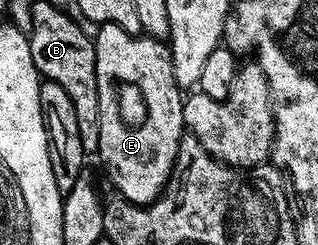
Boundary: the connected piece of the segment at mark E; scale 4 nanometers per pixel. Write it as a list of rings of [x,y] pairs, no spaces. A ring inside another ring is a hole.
[[[101,24],[94,33],[96,42],[96,78],[98,79],[98,115],[100,130],[99,160],[104,160],[108,177],[119,196],[130,203],[151,205],[158,200],[168,184],[176,165],[180,138],[185,136],[184,97],[174,77],[171,48],[163,40],[126,32],[117,25]]]

